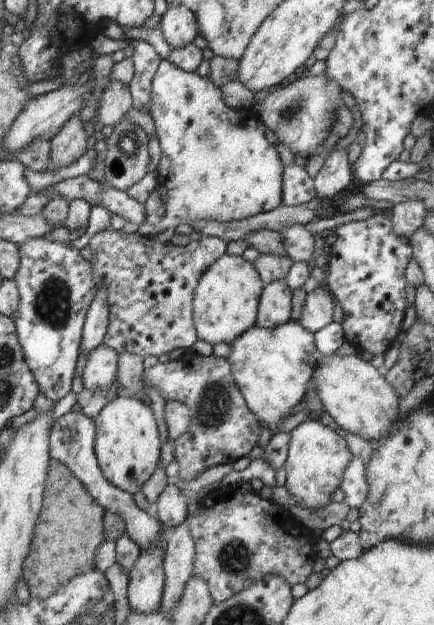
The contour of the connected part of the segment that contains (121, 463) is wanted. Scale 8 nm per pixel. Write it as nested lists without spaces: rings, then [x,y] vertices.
[[[117,397],[107,403],[97,418],[94,452],[106,481],[131,495],[140,491],[156,470],[160,456],[160,433],[149,403],[132,397]]]

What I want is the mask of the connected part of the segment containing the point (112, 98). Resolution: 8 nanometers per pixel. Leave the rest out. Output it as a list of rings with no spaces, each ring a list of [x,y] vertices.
[[[110,81],[103,90],[94,120],[95,127],[117,125],[122,117],[132,108],[132,97],[129,87],[122,81]]]

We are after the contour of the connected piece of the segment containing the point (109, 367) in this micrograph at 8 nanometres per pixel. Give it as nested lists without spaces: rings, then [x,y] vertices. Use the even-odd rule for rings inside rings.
[[[102,344],[87,356],[83,371],[83,386],[92,392],[101,394],[108,392],[108,386],[117,380],[117,364],[119,354]]]

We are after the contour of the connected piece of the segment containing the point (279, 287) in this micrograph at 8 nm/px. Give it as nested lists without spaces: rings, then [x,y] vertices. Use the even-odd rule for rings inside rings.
[[[285,280],[264,283],[255,324],[261,329],[273,329],[289,323],[291,321],[292,293]]]

